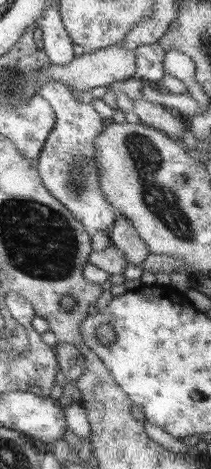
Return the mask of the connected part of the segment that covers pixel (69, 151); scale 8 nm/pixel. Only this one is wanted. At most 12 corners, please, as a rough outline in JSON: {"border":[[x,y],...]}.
{"border":[[59,81],[39,94],[56,123],[36,161],[43,186],[90,231],[108,231],[96,140],[109,120]]}

